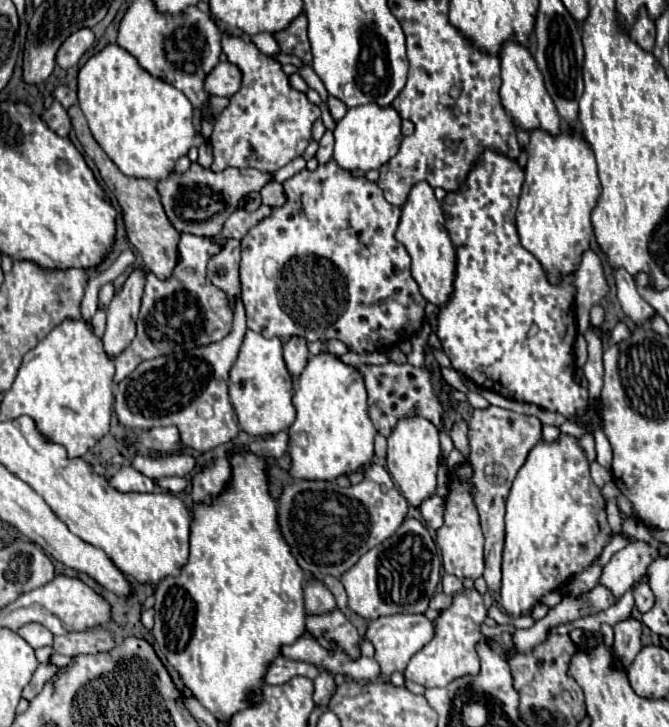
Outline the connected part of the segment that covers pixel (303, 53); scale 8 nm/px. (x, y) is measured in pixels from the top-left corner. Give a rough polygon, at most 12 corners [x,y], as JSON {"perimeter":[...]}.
{"perimeter":[[306,15],[272,33],[282,53],[312,61]]}

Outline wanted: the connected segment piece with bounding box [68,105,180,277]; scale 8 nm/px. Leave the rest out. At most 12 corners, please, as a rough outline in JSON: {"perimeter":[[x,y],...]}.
{"perimeter":[[78,105],[74,133],[118,199],[130,245],[158,277],[176,265],[156,183],[124,175],[92,137]]}

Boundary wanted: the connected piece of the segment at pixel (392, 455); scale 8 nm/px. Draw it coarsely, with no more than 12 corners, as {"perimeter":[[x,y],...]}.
{"perimeter":[[398,419],[386,467],[410,505],[436,493],[440,441],[428,419]]}

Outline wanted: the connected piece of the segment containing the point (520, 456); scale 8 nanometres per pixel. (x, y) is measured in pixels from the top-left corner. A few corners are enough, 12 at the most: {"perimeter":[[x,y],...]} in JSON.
{"perimeter":[[474,409],[470,455],[484,579],[500,591],[504,507],[542,423]]}

